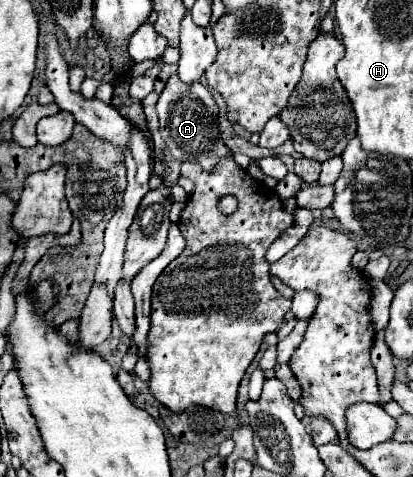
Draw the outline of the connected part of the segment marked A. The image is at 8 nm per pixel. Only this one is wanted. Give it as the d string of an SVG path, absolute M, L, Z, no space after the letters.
M173 74L167 80L157 102L157 112L161 120L161 136L165 140L171 158L181 162L197 160L205 170L213 170L217 160L229 154L229 150L221 144L217 136L217 110L219 108L213 96L201 82L185 84L179 80L177 74Z

